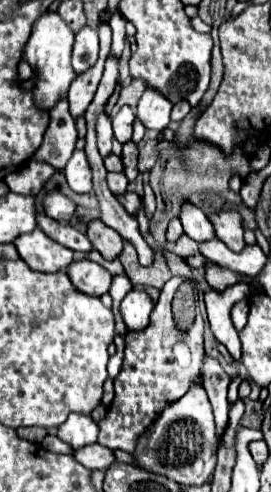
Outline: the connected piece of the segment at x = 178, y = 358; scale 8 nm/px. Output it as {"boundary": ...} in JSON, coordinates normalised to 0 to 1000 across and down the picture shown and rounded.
{"boundary":[[[638,561],[594,589],[550,663],[528,675],[476,675],[461,683],[461,728],[424,768],[424,809],[395,846],[365,858],[365,902],[387,911],[491,919],[506,882],[535,878],[557,850],[594,837],[594,825],[668,809],[697,793],[697,776],[742,776],[742,728],[756,720],[749,646],[712,654],[697,671],[668,671],[631,630],[638,598],[675,569],[675,561]]]}

